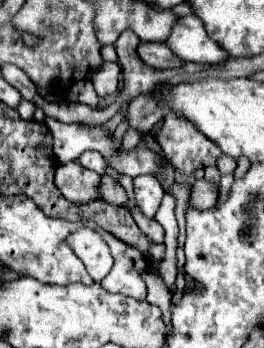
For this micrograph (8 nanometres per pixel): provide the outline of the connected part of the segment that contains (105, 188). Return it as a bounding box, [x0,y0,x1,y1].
[100,175,128,205]

